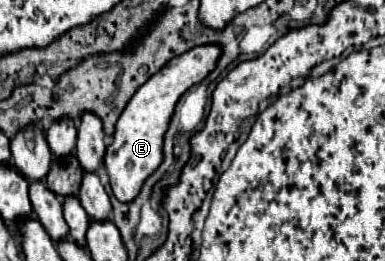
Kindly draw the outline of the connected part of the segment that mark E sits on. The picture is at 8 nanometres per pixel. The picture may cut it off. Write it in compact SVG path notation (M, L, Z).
M194 46L172 58L158 74L154 74L146 84L142 84L132 100L126 104L124 112L120 114L112 142L106 148L104 168L108 172L108 180L112 186L114 196L120 202L130 202L140 192L142 182L160 166L162 162L162 136L168 128L170 116L174 112L174 104L178 98L194 84L200 84L218 64L222 56L222 46Z

